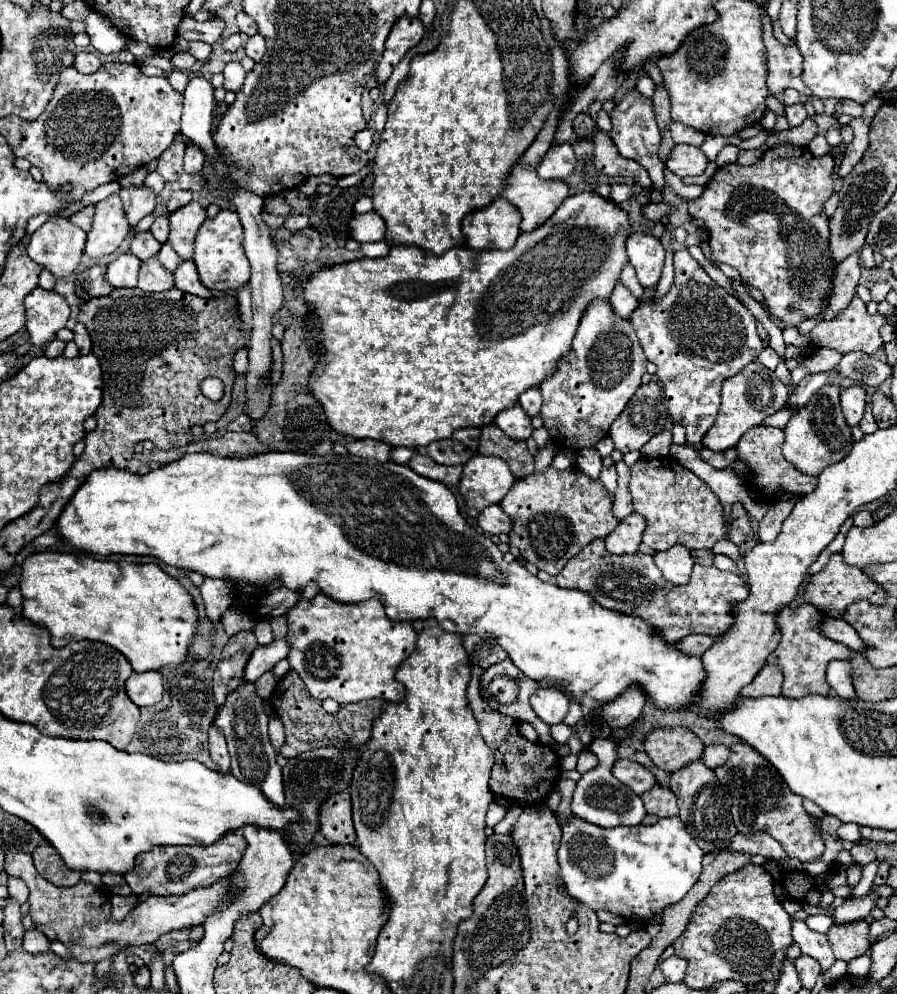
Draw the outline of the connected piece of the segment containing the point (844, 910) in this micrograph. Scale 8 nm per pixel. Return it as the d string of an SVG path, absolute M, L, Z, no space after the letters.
M870 889L870 893L864 897L848 897L844 901L844 905L836 909L834 923L850 923L850 921L860 921L860 919L868 917L870 909L876 905L878 897L880 895L874 889Z

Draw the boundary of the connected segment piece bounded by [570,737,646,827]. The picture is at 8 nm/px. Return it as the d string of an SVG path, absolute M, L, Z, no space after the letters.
M616 737L610 739L594 739L592 741L592 753L598 757L598 767L586 771L582 779L576 783L576 791L570 803L572 815L580 817L588 823L594 823L598 827L618 827L618 825L640 825L644 819L646 811L642 805L642 799L632 793L630 787L622 785L612 773L612 763L616 761L616 751L618 751L618 741Z

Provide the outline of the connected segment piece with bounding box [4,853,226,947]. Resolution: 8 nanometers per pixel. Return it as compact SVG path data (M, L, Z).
M8 853L4 871L8 875L20 877L26 881L30 889L30 917L38 931L42 931L50 941L62 941L66 947L84 945L84 947L100 947L106 943L120 945L120 947L136 947L154 943L160 935L184 927L202 925L202 917L210 909L214 909L214 901L222 897L222 885L226 885L226 877L214 887L206 889L192 889L180 897L148 897L138 905L136 911L128 913L126 919L116 921L110 915L110 901L108 897L90 883L76 883L72 887L56 887L54 883L46 881L34 867L30 853Z

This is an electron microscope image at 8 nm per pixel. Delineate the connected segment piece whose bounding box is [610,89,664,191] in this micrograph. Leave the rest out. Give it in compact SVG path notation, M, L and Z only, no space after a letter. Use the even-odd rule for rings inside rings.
M634 89L634 91L626 93L622 97L622 101L612 109L610 119L612 119L610 137L612 137L614 145L618 147L620 155L640 163L650 173L654 187L658 191L664 191L664 161L660 161L660 157L658 157L660 129L658 129L656 115L654 115L654 109L652 109L652 99L644 97L638 89Z

